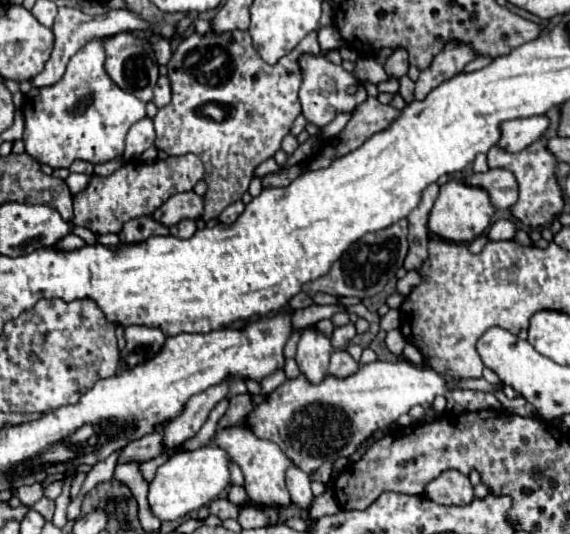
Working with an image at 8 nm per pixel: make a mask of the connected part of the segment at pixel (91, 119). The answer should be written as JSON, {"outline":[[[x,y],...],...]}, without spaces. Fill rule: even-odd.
{"outline":[[[104,38],[86,42],[68,62],[62,80],[36,88],[24,96],[24,144],[26,152],[52,168],[70,168],[74,160],[102,164],[120,158],[128,130],[146,118],[146,104],[118,88],[104,70]]]}

